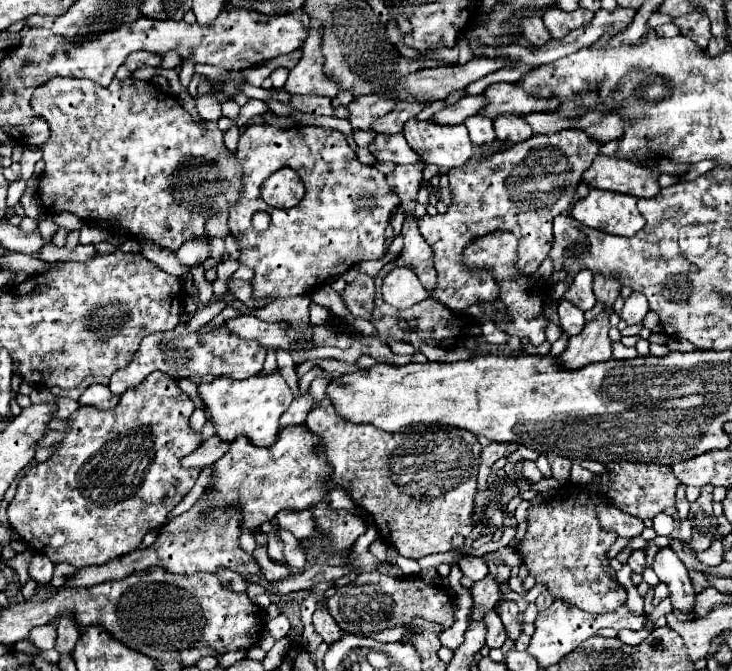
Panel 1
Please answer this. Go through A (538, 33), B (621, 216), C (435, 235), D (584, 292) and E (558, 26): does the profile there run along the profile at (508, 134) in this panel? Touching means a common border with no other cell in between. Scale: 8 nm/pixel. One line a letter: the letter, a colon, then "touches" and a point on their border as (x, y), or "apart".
A: apart
B: apart
C: touches (522, 141)
D: apart
E: apart

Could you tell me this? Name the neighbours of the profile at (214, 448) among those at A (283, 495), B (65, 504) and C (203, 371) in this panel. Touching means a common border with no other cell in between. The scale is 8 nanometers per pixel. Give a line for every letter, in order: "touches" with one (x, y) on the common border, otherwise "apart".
A: touches (225, 454)
B: touches (188, 455)
C: apart

